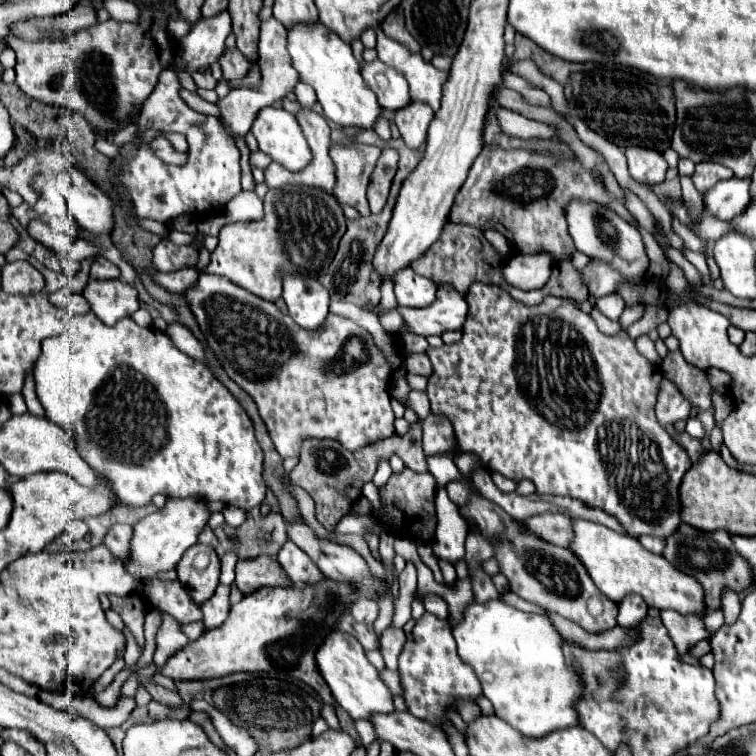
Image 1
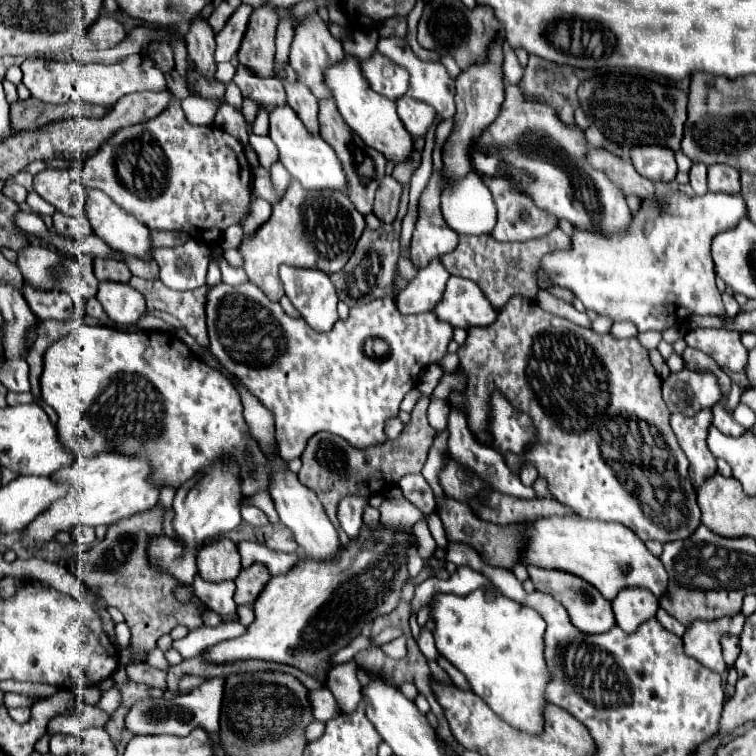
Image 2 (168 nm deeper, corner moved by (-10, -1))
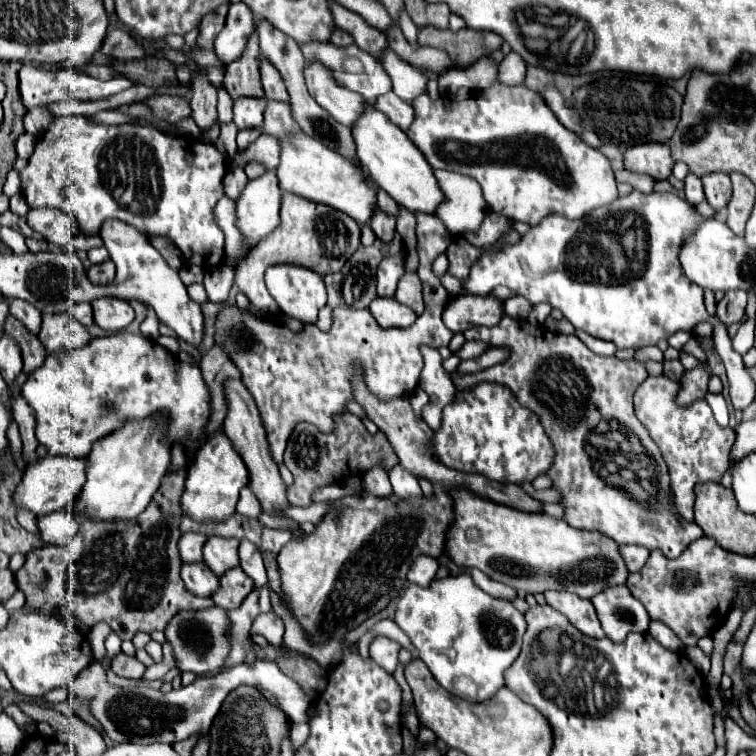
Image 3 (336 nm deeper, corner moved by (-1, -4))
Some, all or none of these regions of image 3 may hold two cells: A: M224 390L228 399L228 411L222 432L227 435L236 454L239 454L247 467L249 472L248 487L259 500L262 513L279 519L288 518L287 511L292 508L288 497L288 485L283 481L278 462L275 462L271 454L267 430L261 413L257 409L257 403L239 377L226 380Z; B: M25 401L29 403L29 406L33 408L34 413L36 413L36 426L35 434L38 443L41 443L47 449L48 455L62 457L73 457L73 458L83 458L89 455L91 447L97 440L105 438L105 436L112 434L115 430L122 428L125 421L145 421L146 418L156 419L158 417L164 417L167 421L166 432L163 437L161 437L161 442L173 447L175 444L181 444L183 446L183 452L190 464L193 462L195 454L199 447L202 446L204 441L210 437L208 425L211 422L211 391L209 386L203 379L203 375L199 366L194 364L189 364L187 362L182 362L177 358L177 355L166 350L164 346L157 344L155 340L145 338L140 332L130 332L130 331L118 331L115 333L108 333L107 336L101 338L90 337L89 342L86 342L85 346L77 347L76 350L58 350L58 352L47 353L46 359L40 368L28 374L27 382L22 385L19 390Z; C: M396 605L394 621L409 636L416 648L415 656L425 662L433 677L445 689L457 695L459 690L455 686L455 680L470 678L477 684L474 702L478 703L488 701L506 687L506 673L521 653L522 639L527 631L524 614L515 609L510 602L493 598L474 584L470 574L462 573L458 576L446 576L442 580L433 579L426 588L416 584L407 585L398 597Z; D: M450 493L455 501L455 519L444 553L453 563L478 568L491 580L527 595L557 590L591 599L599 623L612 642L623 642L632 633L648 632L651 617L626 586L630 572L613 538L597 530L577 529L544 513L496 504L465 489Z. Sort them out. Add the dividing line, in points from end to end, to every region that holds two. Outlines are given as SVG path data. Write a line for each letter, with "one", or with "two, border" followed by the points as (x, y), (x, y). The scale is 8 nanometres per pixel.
A: one
B: one
C: one
D: two, border (625, 585), (613, 585), (589, 598)

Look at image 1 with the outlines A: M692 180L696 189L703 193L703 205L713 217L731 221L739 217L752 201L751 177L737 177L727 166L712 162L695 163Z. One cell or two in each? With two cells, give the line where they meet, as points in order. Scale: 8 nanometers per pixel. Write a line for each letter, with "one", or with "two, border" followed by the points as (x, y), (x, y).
A: two, border (734, 176), (732, 175), (718, 181), (703, 193)

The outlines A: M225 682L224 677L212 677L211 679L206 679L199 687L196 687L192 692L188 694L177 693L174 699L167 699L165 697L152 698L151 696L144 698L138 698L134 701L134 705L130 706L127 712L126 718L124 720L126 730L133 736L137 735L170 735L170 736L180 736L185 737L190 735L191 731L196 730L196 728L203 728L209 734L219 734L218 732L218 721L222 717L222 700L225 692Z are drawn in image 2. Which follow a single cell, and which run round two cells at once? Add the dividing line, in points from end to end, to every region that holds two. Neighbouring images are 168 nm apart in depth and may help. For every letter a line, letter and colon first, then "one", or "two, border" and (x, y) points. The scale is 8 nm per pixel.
A: one

